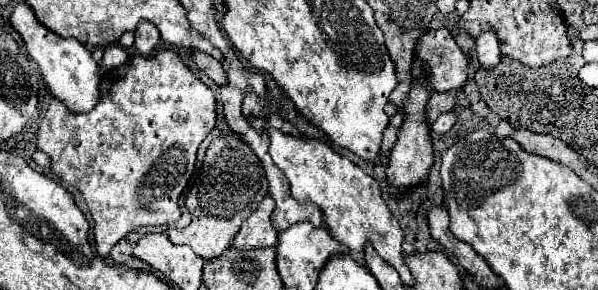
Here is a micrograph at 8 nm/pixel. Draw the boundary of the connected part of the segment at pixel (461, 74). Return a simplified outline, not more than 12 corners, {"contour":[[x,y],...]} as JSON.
{"contour":[[446,29],[424,33],[416,55],[428,83],[464,87],[468,59]]}

